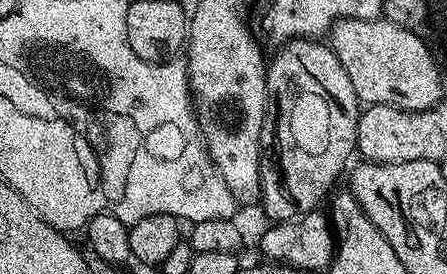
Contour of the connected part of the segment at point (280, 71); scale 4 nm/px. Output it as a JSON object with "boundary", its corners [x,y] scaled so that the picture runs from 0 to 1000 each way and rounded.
{"boundary":[[[658,139],[644,146],[640,161],[626,164],[613,190],[620,193],[606,204],[597,234],[593,318],[600,347],[606,354],[609,391],[611,380],[620,391],[620,599],[629,609],[629,672],[638,682],[638,701],[647,715],[611,715],[611,672],[602,661],[602,650],[593,650],[584,661],[579,748],[584,745],[586,766],[604,788],[604,807],[626,810],[658,799],[667,781],[702,770],[702,763],[716,748],[709,741],[714,741],[727,712],[732,712],[729,719],[738,712],[736,682],[761,650],[763,624],[767,624],[767,642],[767,631],[774,624],[772,595],[776,595],[787,569],[794,569],[799,555],[799,427],[808,420],[812,394],[794,343],[794,314],[785,314],[785,285],[776,285],[776,255],[767,255],[767,226],[758,226],[758,212],[749,201],[743,172],[738,172],[734,157],[720,153],[709,139]]]}

